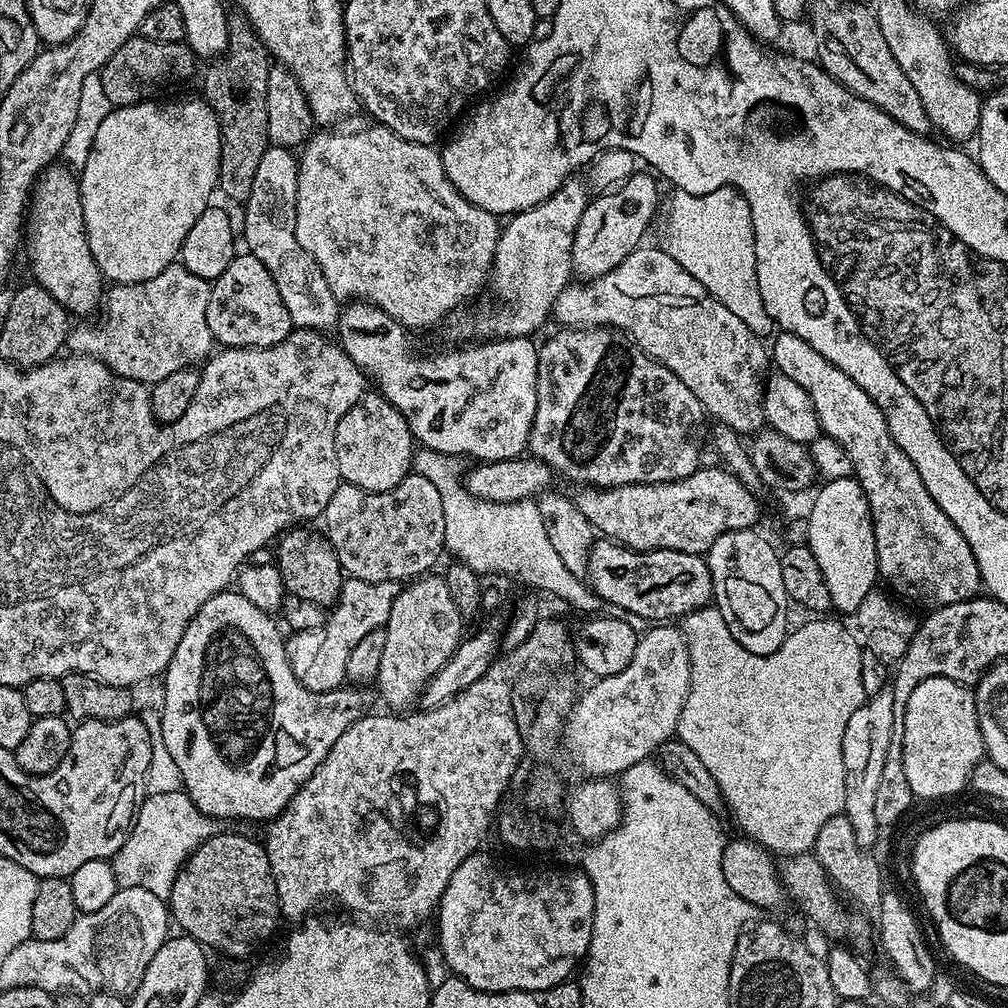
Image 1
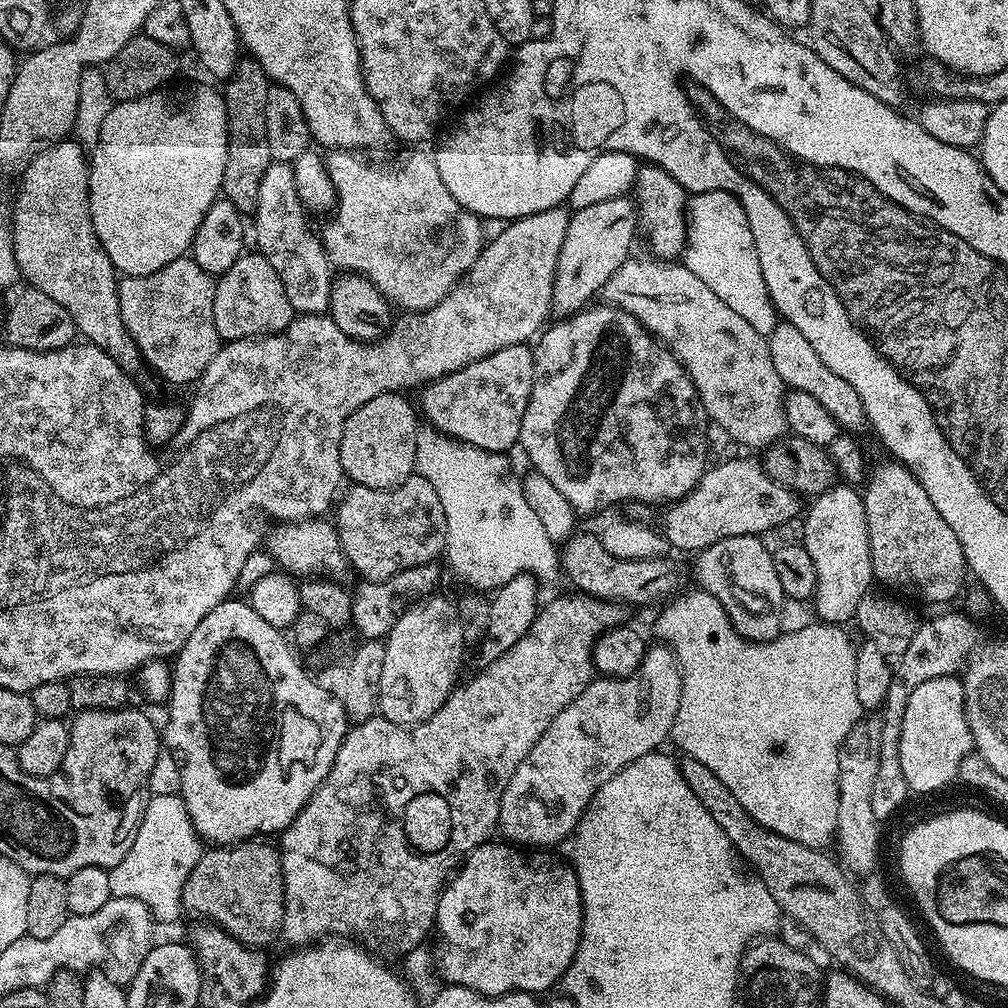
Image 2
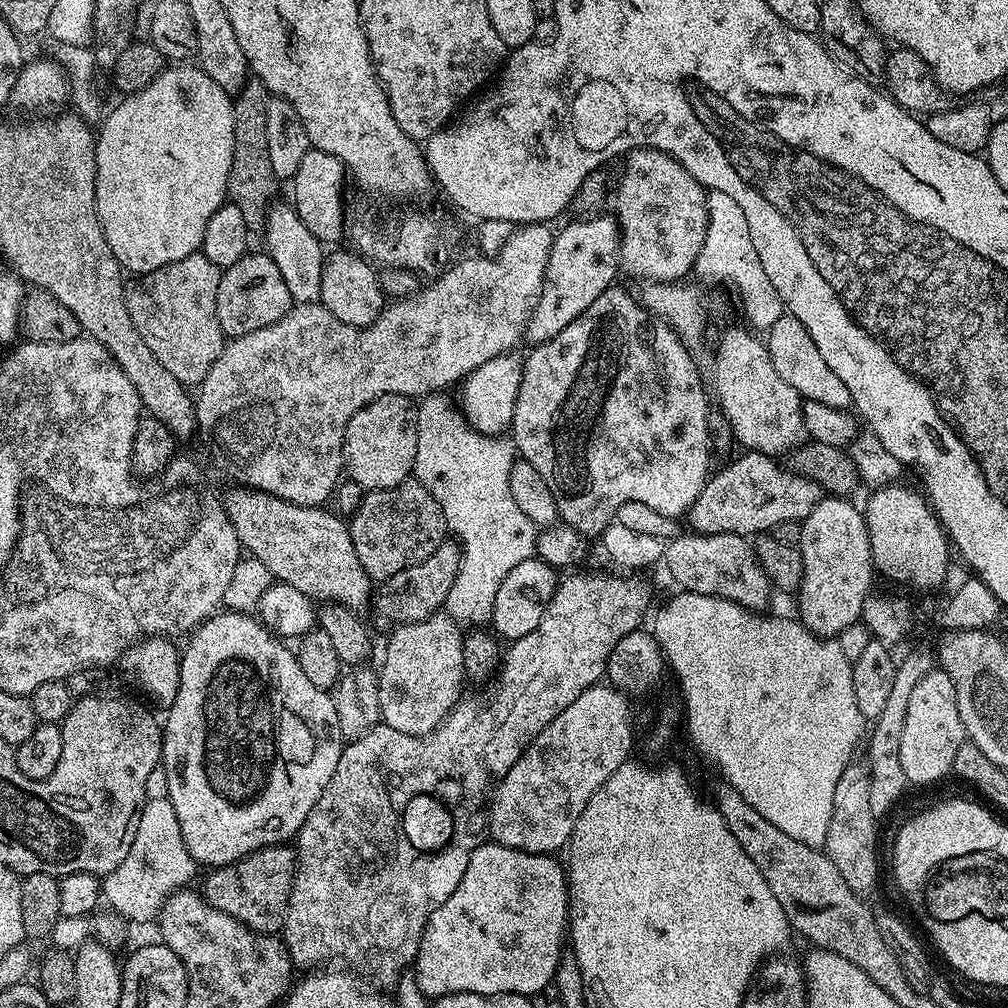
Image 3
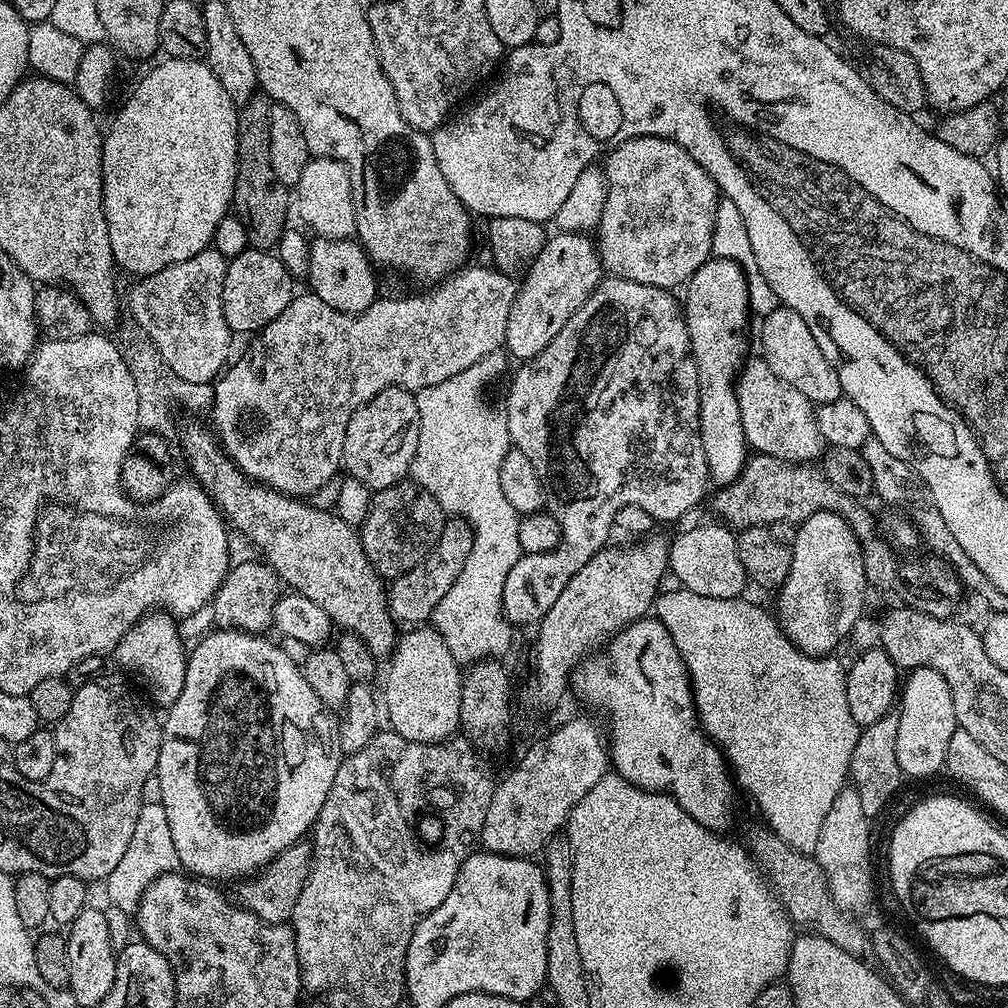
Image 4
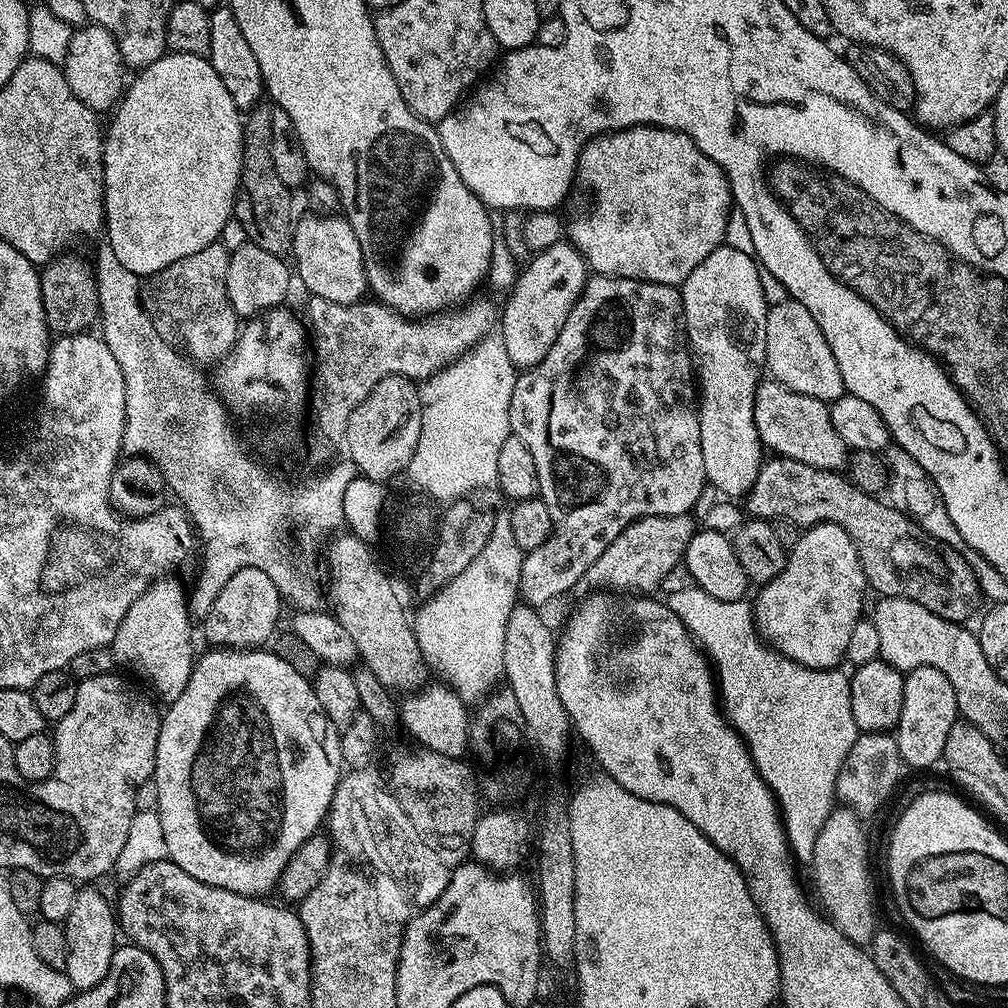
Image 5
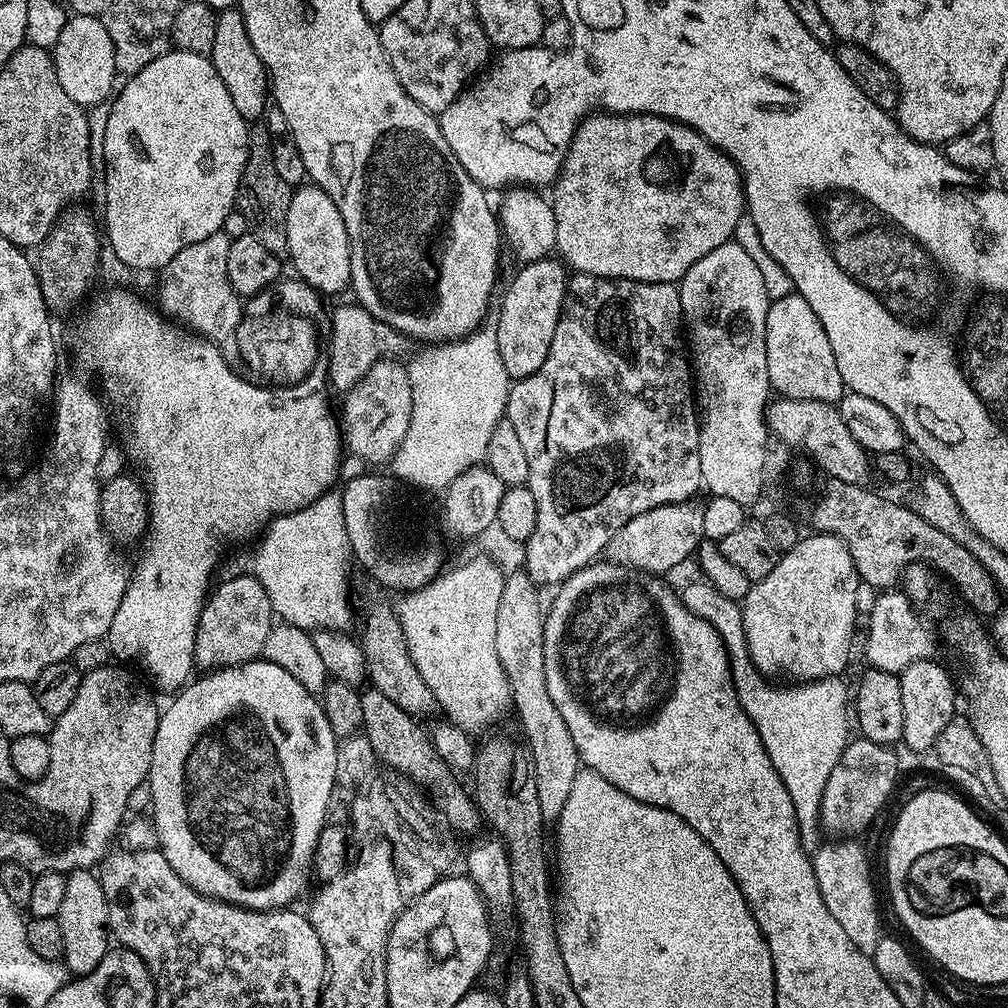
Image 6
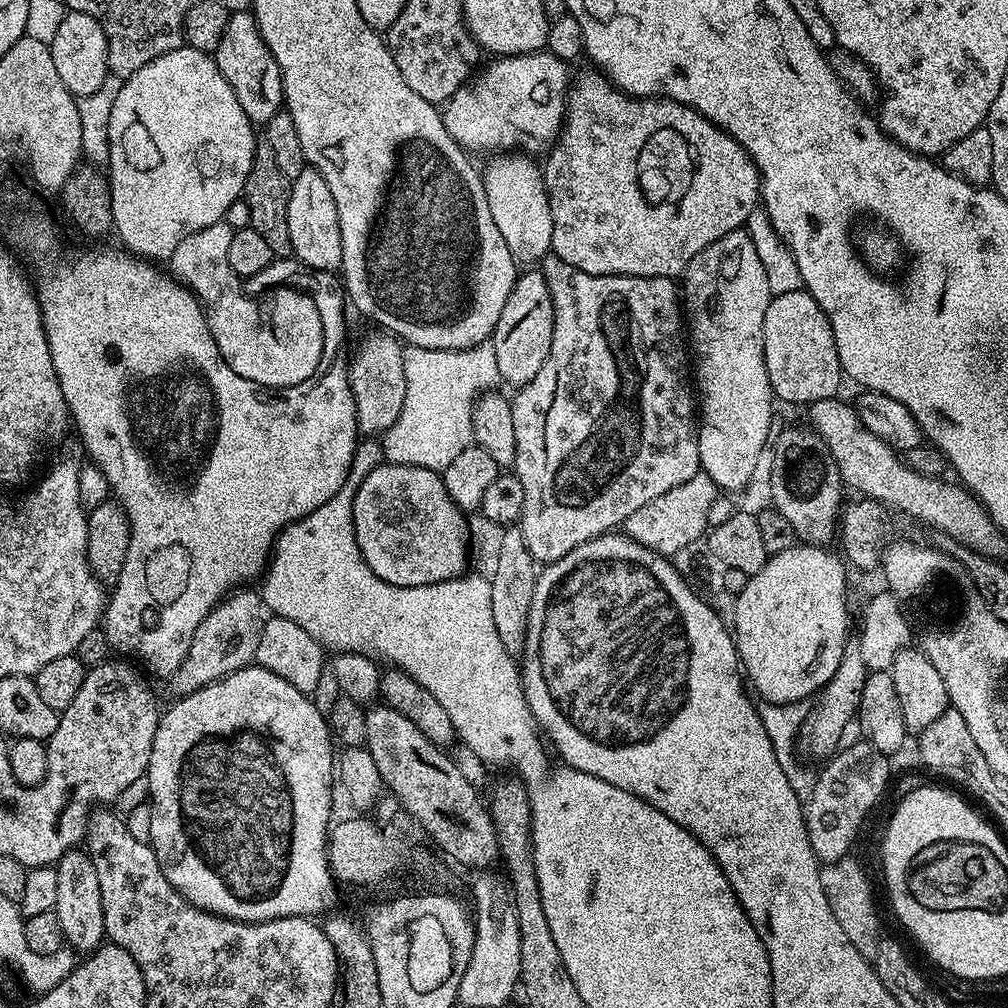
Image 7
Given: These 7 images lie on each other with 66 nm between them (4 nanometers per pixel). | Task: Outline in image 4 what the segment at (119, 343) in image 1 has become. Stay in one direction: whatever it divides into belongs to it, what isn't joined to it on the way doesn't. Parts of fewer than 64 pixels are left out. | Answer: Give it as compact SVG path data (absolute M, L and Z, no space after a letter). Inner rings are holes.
M209 246L194 254L194 258L186 258L186 262L174 262L154 274L137 279L136 285L126 292L126 308L136 319L135 327L158 350L166 366L186 382L212 384L229 363L228 351L232 348L234 333L228 329L222 310L222 286L226 282L227 269L225 256L215 246Z

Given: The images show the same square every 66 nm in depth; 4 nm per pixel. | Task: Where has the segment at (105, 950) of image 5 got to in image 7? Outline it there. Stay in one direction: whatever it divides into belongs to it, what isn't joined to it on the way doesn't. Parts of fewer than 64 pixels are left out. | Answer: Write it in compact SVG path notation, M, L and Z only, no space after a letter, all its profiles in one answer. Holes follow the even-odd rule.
M84 850L67 852L56 861L54 867L58 874L58 902L54 911L58 922L62 922L62 934L67 947L80 954L91 954L106 940L102 918L102 890L98 890L98 870L94 870L92 857Z

